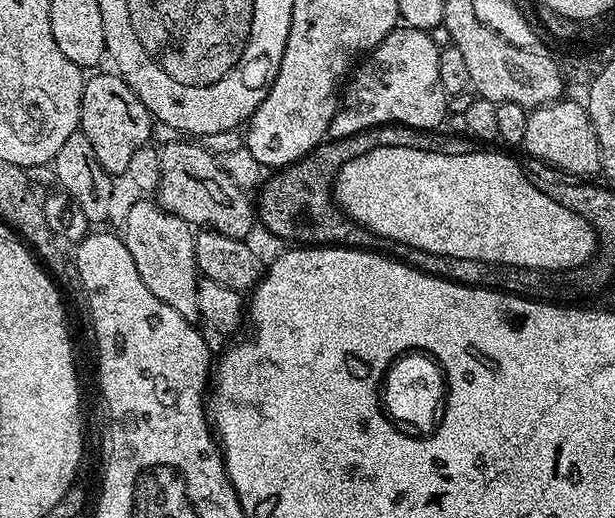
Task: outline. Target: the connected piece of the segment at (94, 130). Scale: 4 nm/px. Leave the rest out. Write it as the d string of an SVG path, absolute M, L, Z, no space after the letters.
M109 72L101 76L89 75L85 79L79 131L86 134L94 155L98 162L102 162L102 170L109 172L113 178L120 178L127 173L134 152L152 140L154 117L138 94L130 90L128 83L120 75Z

